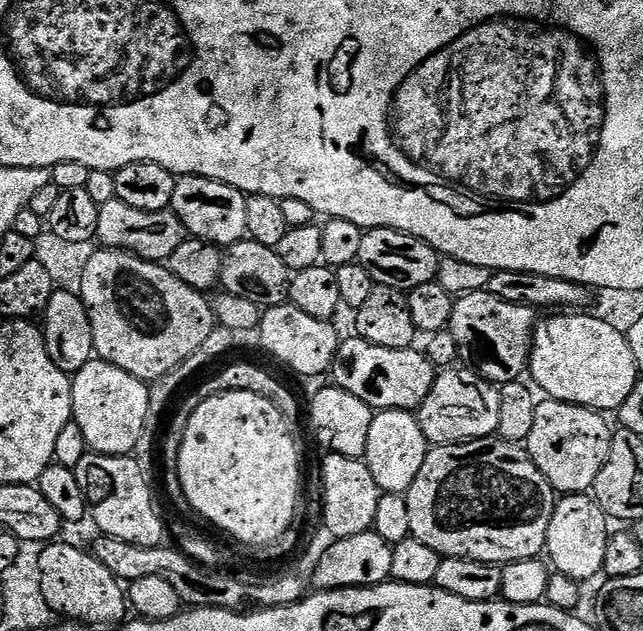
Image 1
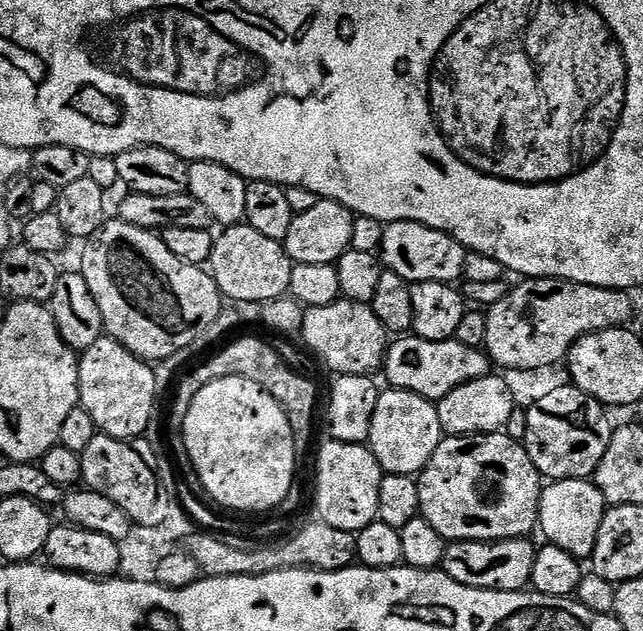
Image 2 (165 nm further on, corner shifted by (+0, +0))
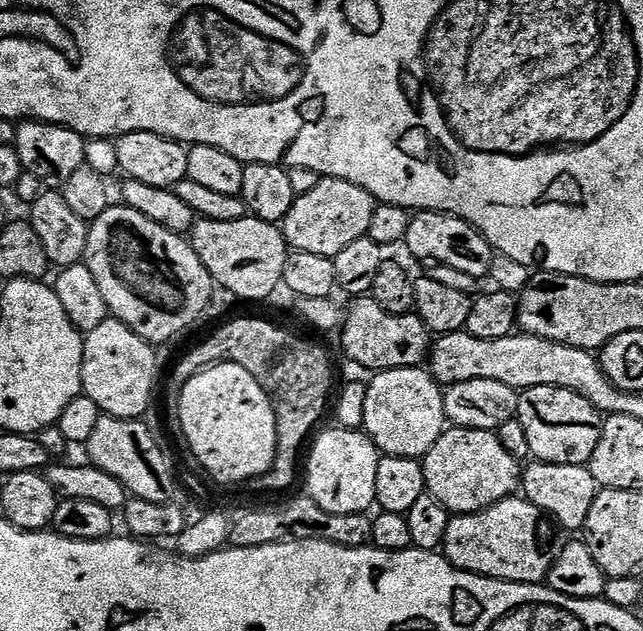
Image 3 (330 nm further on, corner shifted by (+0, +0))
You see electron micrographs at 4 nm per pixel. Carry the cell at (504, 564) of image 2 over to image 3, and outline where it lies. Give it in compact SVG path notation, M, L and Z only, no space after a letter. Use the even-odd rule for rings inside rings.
M509 498L487 508L485 512L466 516L453 515L448 522L442 552L454 567L472 572L476 576L489 576L491 580L505 580L511 584L544 584L558 557L558 544L556 546L556 536L552 533L552 528L554 529L553 521L527 498Z

